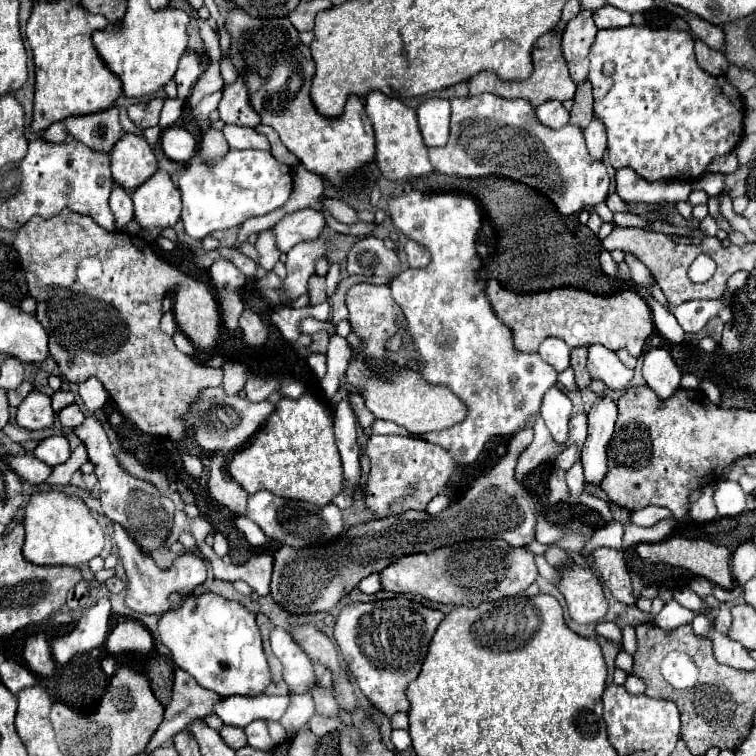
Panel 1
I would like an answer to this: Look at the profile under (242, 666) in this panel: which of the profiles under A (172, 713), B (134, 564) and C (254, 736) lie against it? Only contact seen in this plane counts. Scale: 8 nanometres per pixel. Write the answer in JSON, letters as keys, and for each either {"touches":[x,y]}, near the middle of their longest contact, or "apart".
{"A":{"touches":[197,681]},"B":{"touches":[171,610]},"C":"apart"}

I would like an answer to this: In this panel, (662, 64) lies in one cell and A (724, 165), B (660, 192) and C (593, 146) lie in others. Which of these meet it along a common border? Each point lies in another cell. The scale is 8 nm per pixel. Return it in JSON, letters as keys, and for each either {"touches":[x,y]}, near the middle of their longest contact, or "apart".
{"A":{"touches":[717,156]},"B":{"touches":[650,180]},"C":{"touches":[603,132]}}

